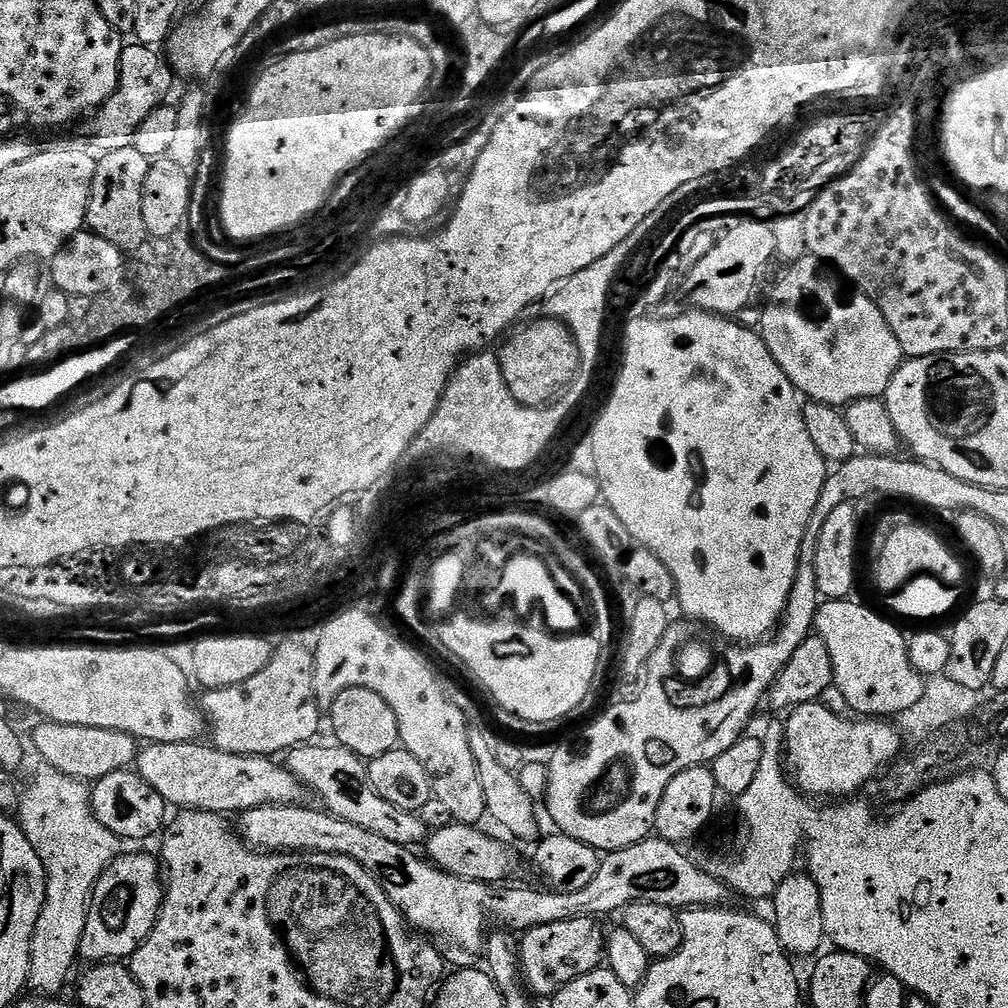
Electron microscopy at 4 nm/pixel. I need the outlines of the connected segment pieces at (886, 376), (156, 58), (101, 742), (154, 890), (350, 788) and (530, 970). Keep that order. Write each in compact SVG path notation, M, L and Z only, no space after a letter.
M803 256L786 271L788 272L777 282L776 289L772 292L772 301L765 306L764 313L760 316L758 331L764 337L764 345L770 350L774 362L778 362L786 378L790 378L797 393L809 401L830 404L839 409L856 400L883 397L905 355L886 318L882 318L882 310L874 306L869 296L847 296L840 289L841 281L831 280L825 272L827 269L816 256Z
M139 42L124 44L120 59L120 84L112 91L111 96L104 101L99 109L100 120L108 128L121 128L128 132L139 129L144 119L157 106L165 103L164 95L172 88L173 65L159 51L155 44Z
M40 722L32 732L32 744L43 763L70 778L85 782L95 782L106 778L106 774L131 769L138 760L137 737L116 730Z
M136 852L119 856L98 878L88 904L86 930L82 934L79 959L88 962L116 962L130 958L148 937L164 904L162 868L152 856Z
M316 746L291 749L286 756L286 767L309 793L316 792L328 815L337 816L342 822L350 822L354 826L362 826L362 830L370 830L370 834L378 834L409 850L415 849L415 844L423 845L427 841L429 829L424 827L417 813L398 810L374 794L372 787L362 779L361 773L365 771L366 764L359 756L339 746L312 747Z
M587 916L566 922L550 922L523 933L518 951L527 991L533 997L551 998L559 988L574 982L574 978L590 974L595 968L601 967L606 960L606 928L600 924L603 923L599 919Z

